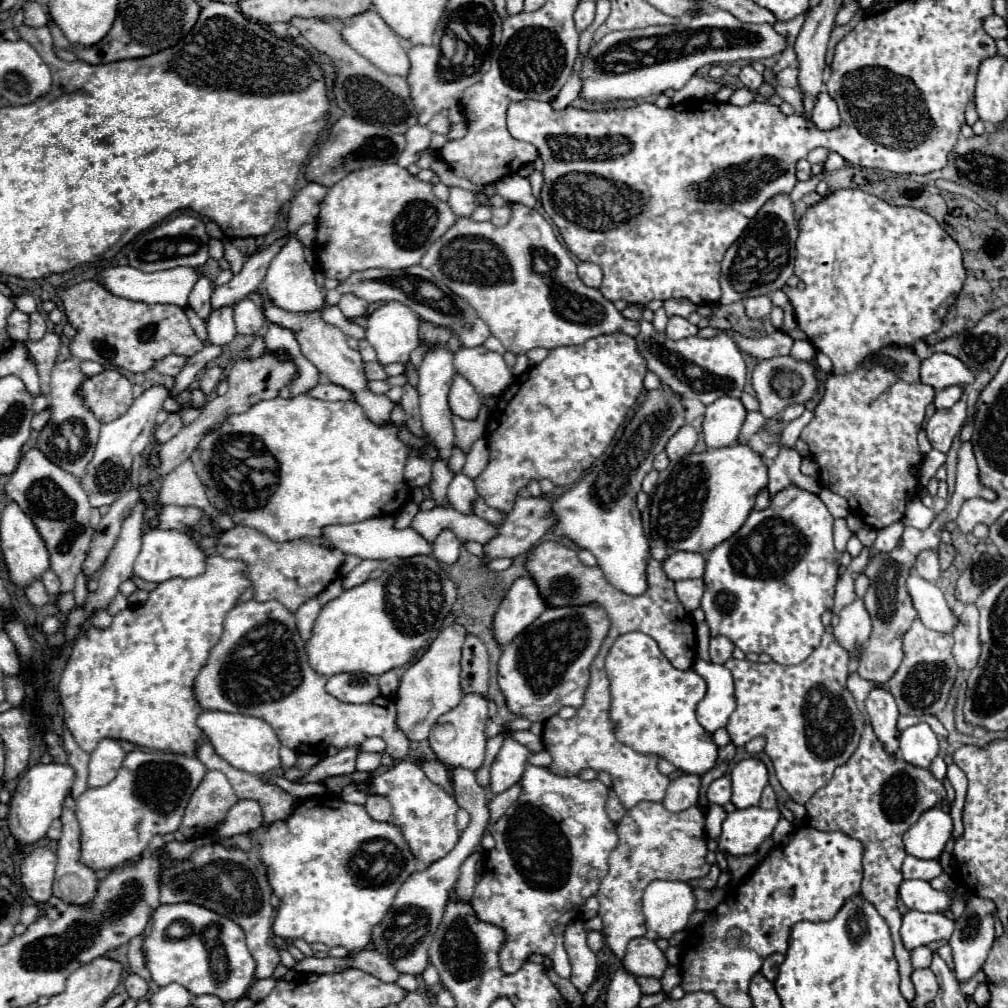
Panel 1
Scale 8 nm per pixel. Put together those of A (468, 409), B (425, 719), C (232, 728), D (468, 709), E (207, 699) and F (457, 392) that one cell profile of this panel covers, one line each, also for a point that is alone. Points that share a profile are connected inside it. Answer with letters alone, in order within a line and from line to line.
A F
B
C
D
E

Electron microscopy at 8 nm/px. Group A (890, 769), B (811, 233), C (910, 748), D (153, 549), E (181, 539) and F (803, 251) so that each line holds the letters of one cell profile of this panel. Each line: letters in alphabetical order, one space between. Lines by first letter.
A
B F
C
D E

